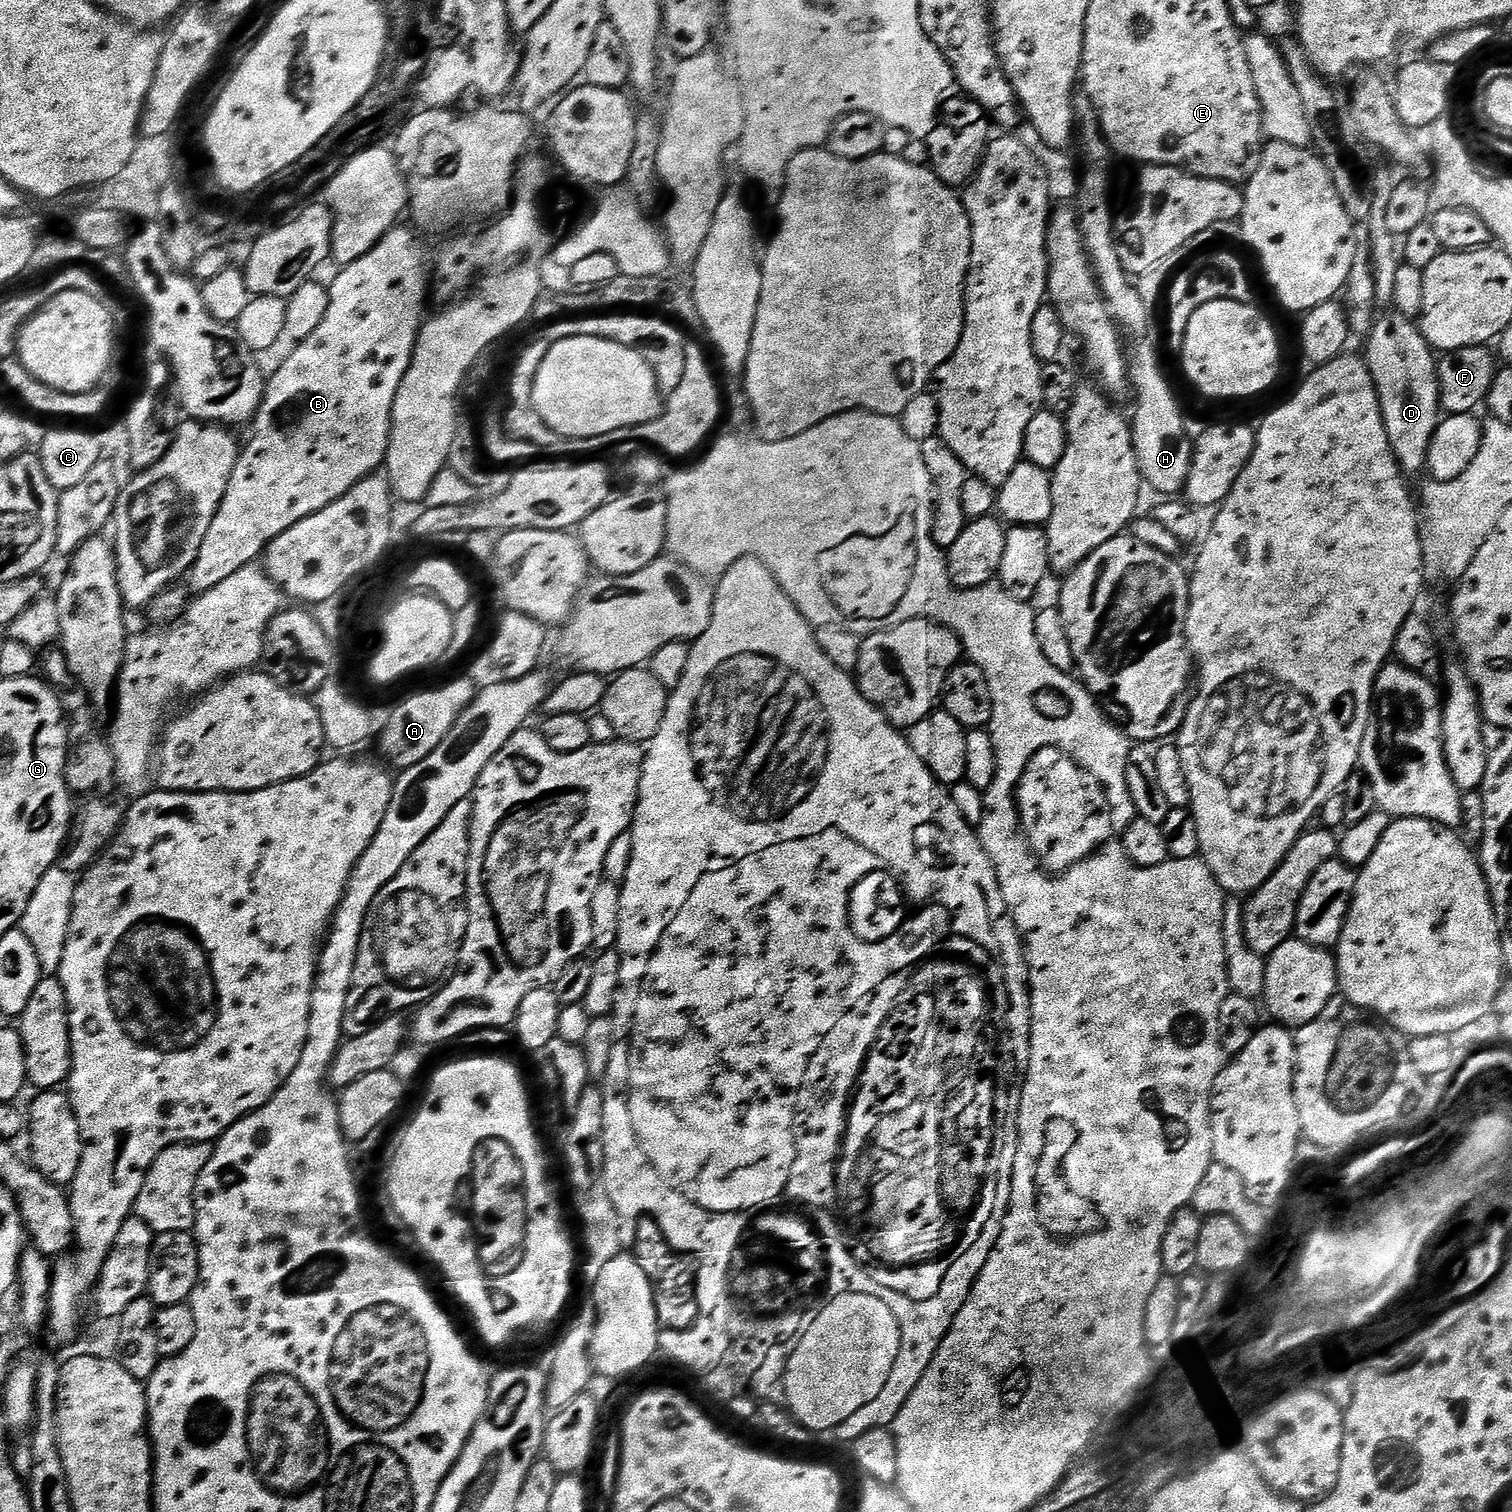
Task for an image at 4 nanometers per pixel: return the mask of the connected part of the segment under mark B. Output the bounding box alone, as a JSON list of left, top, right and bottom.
[186,226,430,594]

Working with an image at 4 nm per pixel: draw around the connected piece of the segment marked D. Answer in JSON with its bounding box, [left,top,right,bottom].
[1364,310,1442,476]

